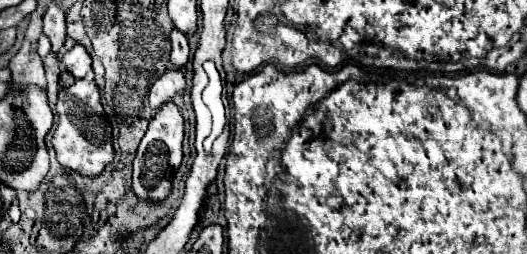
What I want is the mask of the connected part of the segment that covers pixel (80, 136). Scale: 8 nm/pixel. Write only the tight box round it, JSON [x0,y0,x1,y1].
[52,79,114,177]

